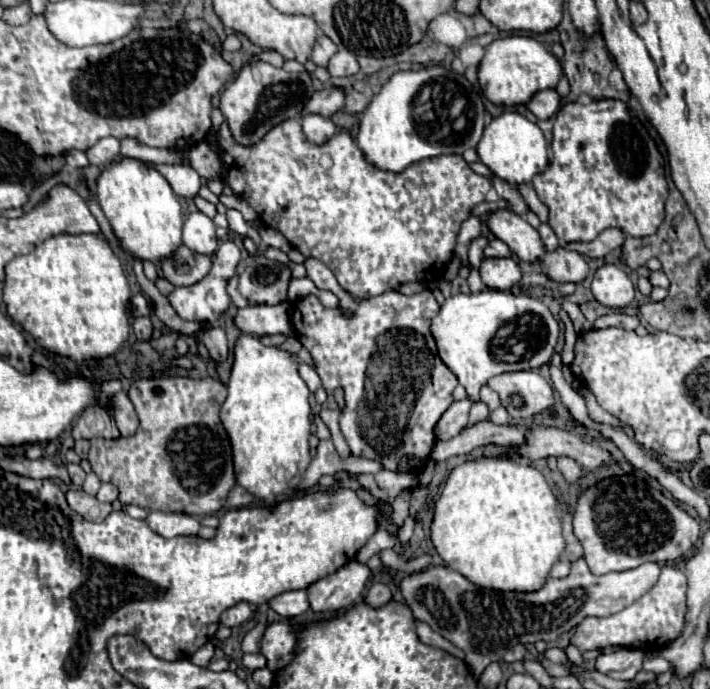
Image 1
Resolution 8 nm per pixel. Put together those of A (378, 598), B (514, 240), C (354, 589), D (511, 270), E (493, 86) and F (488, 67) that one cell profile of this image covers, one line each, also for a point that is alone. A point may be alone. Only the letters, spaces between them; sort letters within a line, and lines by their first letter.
A
B
C
D
E F

